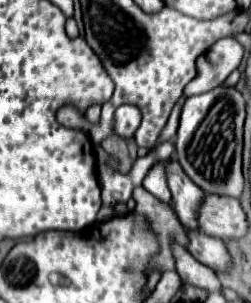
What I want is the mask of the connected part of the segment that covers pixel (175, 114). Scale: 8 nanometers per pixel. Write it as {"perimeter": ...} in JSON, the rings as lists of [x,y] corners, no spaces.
{"perimeter":[[[182,96],[178,100],[178,102],[175,104],[176,106],[173,107],[171,114],[168,118],[166,127],[164,128],[164,131],[162,131],[158,143],[156,145],[159,145],[160,143],[170,140],[171,137],[174,138],[177,133],[177,129],[179,126],[179,118],[180,118],[180,113],[182,109],[182,105],[185,103],[186,98],[183,98],[185,96]]]}

